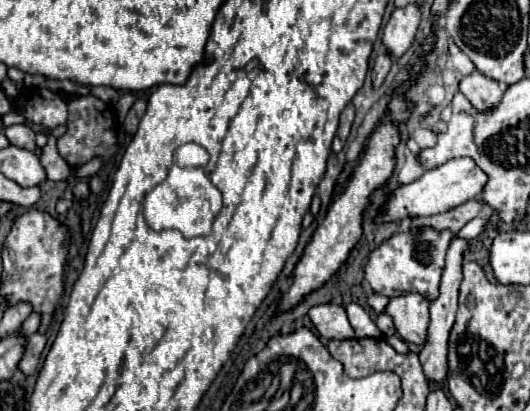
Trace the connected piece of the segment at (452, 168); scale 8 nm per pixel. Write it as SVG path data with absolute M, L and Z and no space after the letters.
M471 157L451 159L437 169L427 169L417 181L409 185L401 185L385 203L385 211L379 215L377 223L399 221L405 215L425 217L425 215L445 213L457 205L463 205L465 201L477 199L481 195L481 189L485 189L485 181L487 181L487 175L477 167L477 163Z

